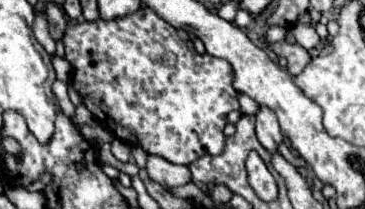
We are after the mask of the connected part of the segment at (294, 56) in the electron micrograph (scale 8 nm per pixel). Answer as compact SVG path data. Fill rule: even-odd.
M276 41L276 43L268 43L270 51L274 51L278 57L286 57L288 59L288 71L292 75L300 75L304 71L304 67L310 61L310 55L306 53L304 47L296 45L296 43L288 43L288 41Z

